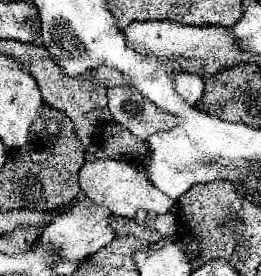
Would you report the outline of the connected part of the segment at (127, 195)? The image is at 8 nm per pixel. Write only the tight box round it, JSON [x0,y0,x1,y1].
[78,158,174,218]

